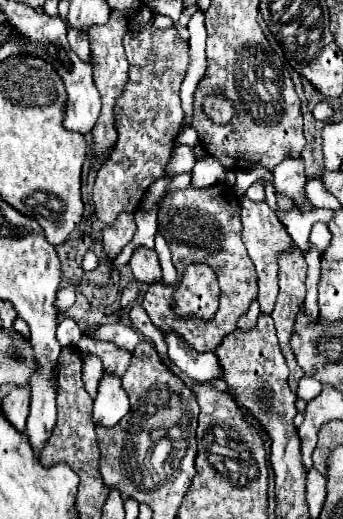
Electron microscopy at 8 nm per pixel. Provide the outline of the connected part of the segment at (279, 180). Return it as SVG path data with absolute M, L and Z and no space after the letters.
M300 157L284 159L280 165L276 165L272 173L274 173L274 187L278 193L292 197L294 203L302 209L314 209L304 197L306 175L304 175L304 161Z

